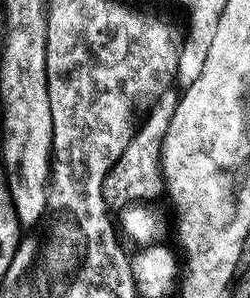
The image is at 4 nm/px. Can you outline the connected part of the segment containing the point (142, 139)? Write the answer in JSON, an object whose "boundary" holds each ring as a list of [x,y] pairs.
{"boundary":[[[161,100],[153,104],[149,117],[140,128],[132,135],[131,142],[121,157],[115,161],[113,168],[106,174],[104,183],[105,202],[108,209],[113,212],[122,212],[132,205],[151,202],[161,194],[163,189],[162,170],[160,168],[161,144],[168,131],[175,105],[172,101]]]}

